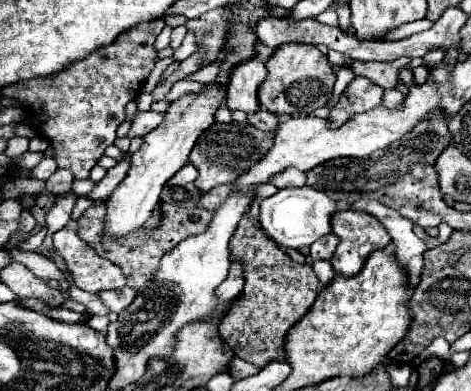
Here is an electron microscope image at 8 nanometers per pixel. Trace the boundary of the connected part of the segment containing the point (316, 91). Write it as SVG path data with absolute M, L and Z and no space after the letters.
M308 44L280 46L268 58L266 68L268 68L268 78L262 82L258 90L258 102L262 110L274 112L274 114L308 116L316 108L328 104L336 82L336 74L332 72L328 58L318 48Z

